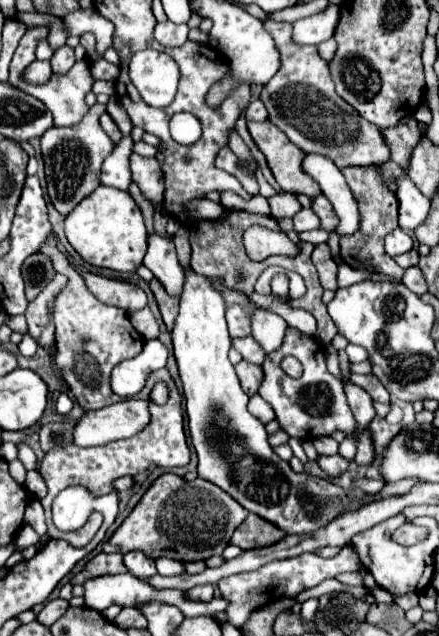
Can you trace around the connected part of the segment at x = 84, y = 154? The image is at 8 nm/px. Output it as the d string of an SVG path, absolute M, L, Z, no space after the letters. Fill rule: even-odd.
M95 104L87 116L71 130L47 130L41 136L41 152L45 160L45 180L47 192L59 214L67 216L85 196L89 196L99 186L99 174L103 160L115 150L115 142L103 132L99 116L107 110L105 104Z

